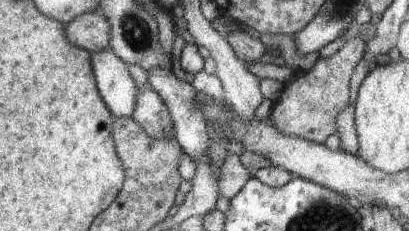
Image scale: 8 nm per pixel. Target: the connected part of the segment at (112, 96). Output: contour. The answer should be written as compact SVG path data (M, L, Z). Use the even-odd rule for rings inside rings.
M111 50L90 53L97 91L113 117L130 117L135 107L137 88L127 64Z

